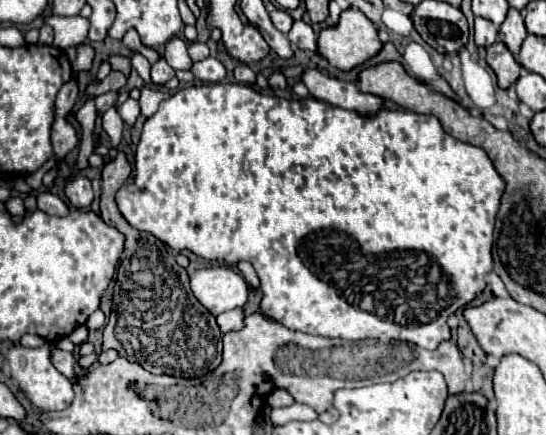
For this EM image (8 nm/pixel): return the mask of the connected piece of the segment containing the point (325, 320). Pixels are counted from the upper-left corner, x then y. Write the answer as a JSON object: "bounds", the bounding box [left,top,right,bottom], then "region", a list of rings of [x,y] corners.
{"bounds":[116,83,504,349],"region":[[[214,83],[178,89],[170,99],[160,103],[158,111],[152,117],[146,119],[140,143],[136,147],[134,173],[118,189],[116,203],[132,227],[151,233],[176,251],[188,249],[206,261],[220,261],[230,267],[238,265],[238,261],[252,263],[260,277],[260,289],[266,299],[262,301],[262,311],[288,329],[322,337],[338,337],[346,341],[408,341],[424,349],[434,349],[442,341],[450,339],[450,329],[446,325],[448,317],[470,303],[486,287],[484,275],[494,267],[494,221],[502,193],[504,181],[496,173],[488,155],[480,147],[462,143],[444,133],[440,121],[432,115],[418,115],[400,109],[380,109],[372,117],[358,111],[332,107],[314,97],[288,101],[282,97],[262,95],[254,87],[242,83]]]}

